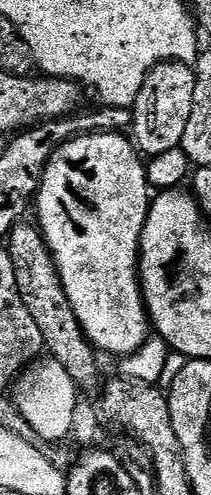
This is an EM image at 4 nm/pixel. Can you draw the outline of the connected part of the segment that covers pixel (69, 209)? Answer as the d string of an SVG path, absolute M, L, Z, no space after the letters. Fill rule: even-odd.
M94 133L91 135L78 135L70 139L68 143L61 144L53 152L49 164L45 166L45 175L41 179L40 188L35 196L35 211L37 207L38 220L36 219L36 222L39 224L39 230L45 238L45 246L49 248L49 253L53 256L53 263L57 266L57 273L61 278L65 296L75 313L77 323L81 326L82 334L98 352L104 353L106 351L109 355L130 357L143 346L151 335L151 320L149 312L145 309L145 297L141 294L141 277L139 274L141 234L149 216L151 188L146 175L146 164L139 154L138 148L128 138L126 138L127 140L125 138L126 136L121 133L115 135L111 133Z

